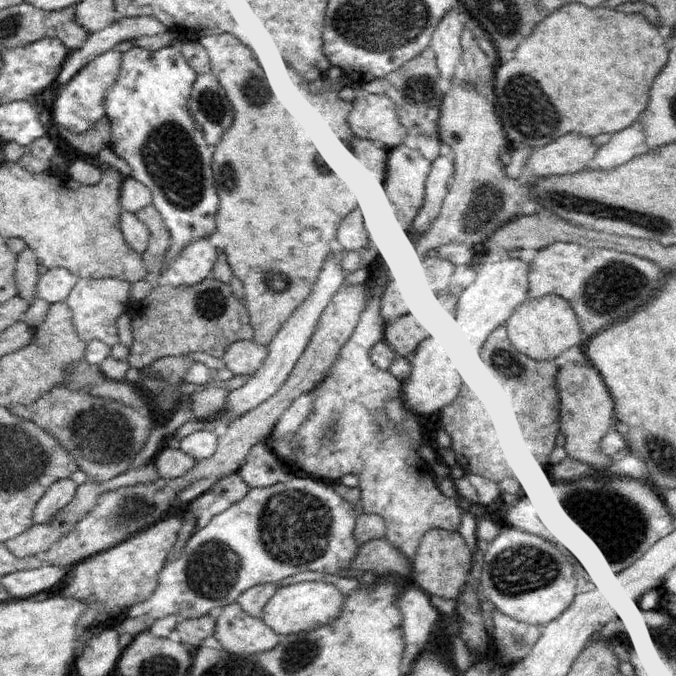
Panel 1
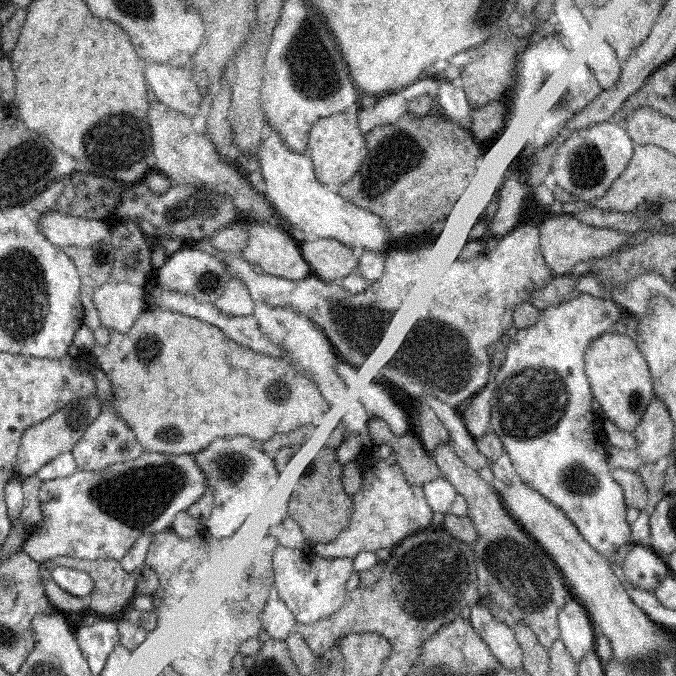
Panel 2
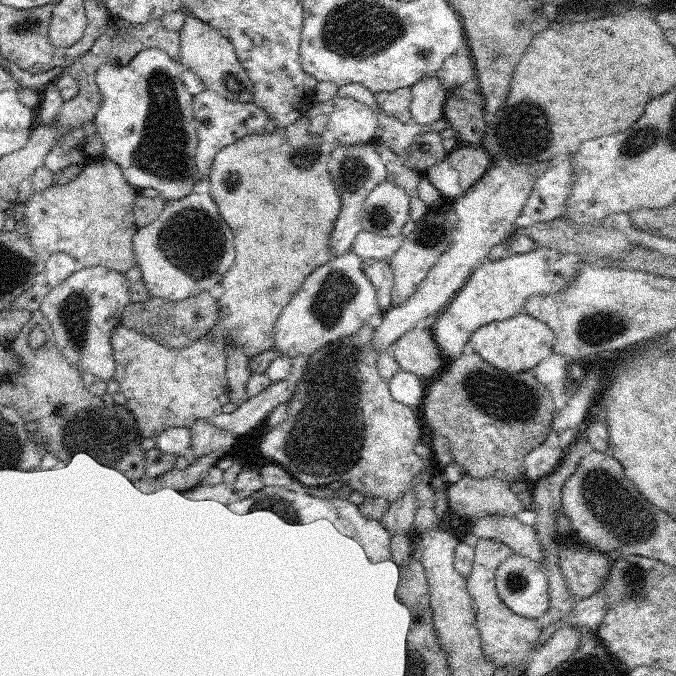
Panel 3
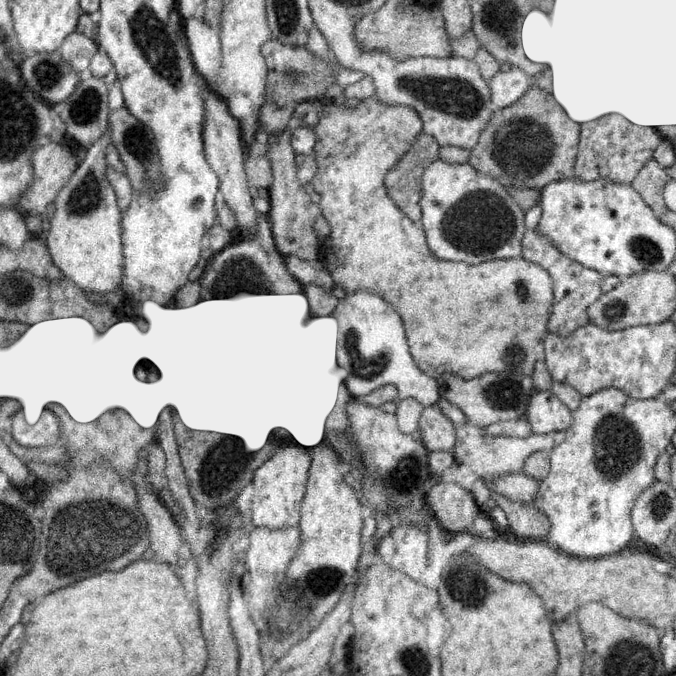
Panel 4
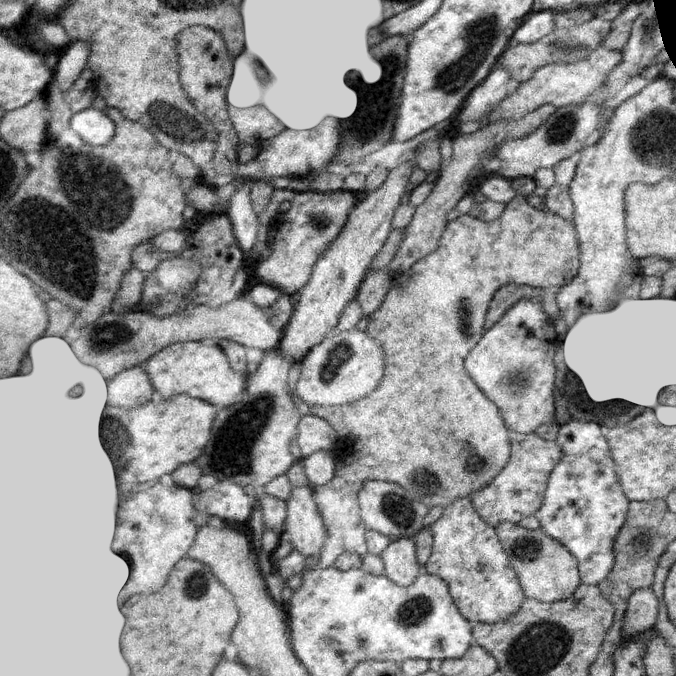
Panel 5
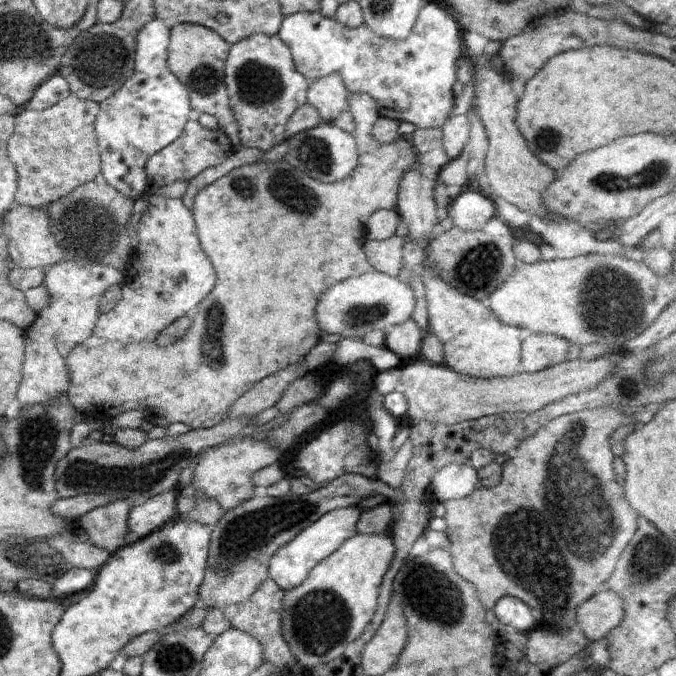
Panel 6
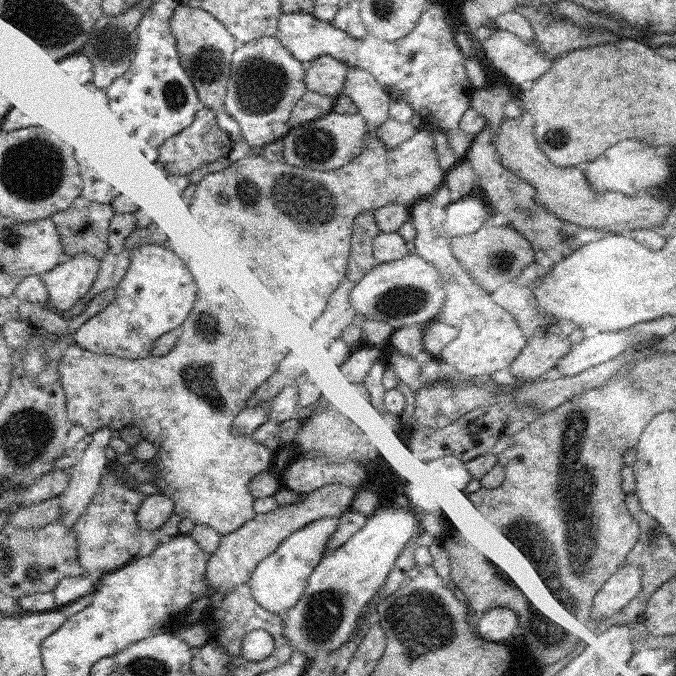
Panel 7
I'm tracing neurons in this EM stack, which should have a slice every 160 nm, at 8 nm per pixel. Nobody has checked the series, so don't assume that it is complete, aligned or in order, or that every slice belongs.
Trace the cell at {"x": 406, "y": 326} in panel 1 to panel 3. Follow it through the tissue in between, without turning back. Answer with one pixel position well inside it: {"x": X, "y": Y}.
{"x": 417, "y": 353}

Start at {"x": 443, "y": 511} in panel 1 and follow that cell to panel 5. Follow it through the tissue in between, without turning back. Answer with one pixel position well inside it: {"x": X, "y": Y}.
{"x": 296, "y": 238}

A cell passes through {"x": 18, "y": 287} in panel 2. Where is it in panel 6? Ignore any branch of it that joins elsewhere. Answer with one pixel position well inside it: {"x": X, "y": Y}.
{"x": 412, "y": 80}

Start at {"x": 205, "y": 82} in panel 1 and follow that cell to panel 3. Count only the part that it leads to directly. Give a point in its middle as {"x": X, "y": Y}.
{"x": 219, "y": 121}

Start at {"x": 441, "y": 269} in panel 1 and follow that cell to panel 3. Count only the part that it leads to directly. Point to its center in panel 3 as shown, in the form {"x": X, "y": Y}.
{"x": 419, "y": 253}

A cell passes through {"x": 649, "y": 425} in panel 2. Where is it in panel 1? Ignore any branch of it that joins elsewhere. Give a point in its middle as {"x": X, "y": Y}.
{"x": 242, "y": 634}

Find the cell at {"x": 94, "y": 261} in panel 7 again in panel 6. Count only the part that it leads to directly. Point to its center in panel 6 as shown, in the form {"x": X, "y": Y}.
{"x": 75, "y": 287}

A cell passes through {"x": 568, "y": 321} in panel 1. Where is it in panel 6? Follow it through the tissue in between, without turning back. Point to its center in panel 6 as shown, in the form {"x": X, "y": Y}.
{"x": 476, "y": 344}

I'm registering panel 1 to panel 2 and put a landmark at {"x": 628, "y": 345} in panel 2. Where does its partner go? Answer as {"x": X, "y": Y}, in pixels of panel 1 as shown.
{"x": 340, "y": 621}

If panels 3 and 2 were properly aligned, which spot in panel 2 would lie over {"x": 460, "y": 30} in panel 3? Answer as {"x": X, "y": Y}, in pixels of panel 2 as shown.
{"x": 24, "y": 200}

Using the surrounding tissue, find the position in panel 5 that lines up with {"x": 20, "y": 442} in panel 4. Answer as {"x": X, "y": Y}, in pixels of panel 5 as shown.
{"x": 74, "y": 133}

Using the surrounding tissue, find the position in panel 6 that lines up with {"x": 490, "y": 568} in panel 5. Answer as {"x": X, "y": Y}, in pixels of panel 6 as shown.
{"x": 253, "y": 76}

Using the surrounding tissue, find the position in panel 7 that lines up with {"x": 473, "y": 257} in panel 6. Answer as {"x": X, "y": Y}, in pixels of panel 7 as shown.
{"x": 482, "y": 248}

